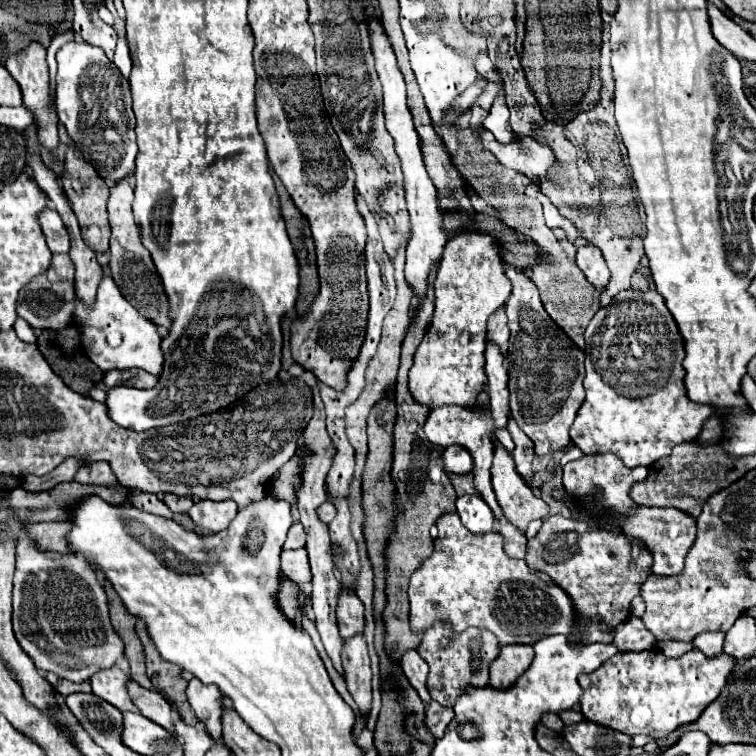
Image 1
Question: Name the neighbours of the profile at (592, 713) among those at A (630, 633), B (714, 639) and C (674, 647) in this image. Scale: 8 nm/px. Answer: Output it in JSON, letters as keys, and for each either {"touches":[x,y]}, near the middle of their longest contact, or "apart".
{"A":{"touches":[638,651]},"B":{"touches":[707,654]},"C":{"touches":[675,656]}}

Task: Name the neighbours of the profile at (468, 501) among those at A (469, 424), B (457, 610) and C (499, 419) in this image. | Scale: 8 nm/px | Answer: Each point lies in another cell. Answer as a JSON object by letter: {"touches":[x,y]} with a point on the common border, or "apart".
{"A":{"touches":[488,506]},"B":{"touches":[468,528]},"C":"apart"}

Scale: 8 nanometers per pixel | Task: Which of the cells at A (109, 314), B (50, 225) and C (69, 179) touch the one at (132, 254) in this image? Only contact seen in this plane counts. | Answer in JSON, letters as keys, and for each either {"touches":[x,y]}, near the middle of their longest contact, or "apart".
{"A":{"touches":[130,303]},"B":"apart","C":{"touches":[107,217]}}

